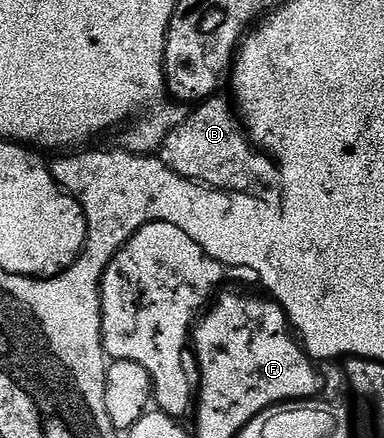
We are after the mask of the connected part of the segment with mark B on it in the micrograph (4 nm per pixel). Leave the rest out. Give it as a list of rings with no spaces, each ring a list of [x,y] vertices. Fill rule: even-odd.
[[[217,94],[197,103],[192,110],[196,112],[189,111],[185,115],[184,121],[165,138],[162,146],[158,149],[159,163],[163,167],[174,170],[174,174],[178,174],[182,178],[195,180],[197,184],[201,184],[206,179],[212,181],[212,184],[232,189],[262,188],[265,185],[273,185],[274,173],[271,164],[264,159],[260,150],[245,144],[244,138],[240,134],[240,129],[244,125],[235,107],[227,99],[224,101],[222,96]]]

